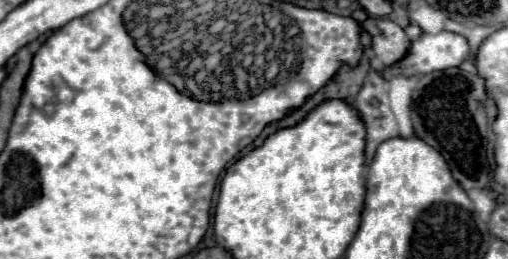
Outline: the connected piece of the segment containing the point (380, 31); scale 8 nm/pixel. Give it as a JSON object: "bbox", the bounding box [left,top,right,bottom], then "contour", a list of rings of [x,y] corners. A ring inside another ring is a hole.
{"bbox":[363,17,409,65],"contour":[[[369,17],[363,21],[363,31],[371,35],[371,49],[383,65],[399,61],[409,47],[409,37],[403,37],[403,29],[389,19]]]}

